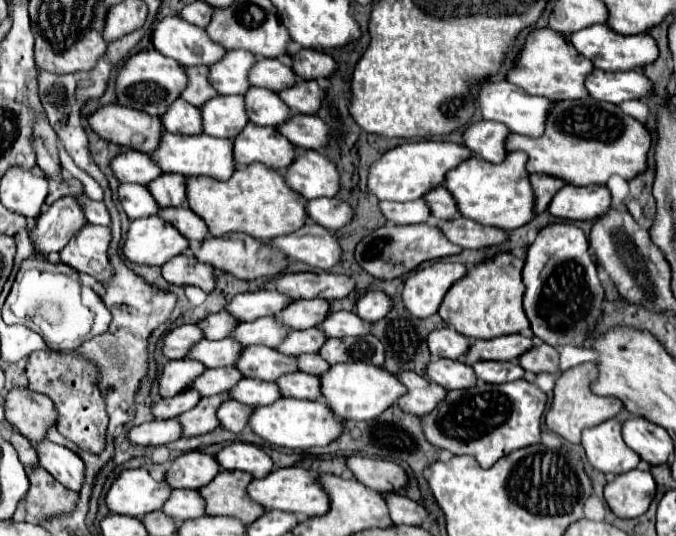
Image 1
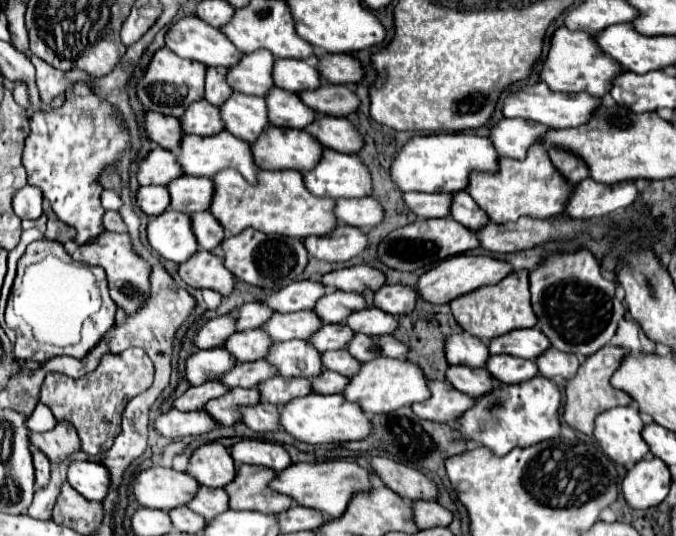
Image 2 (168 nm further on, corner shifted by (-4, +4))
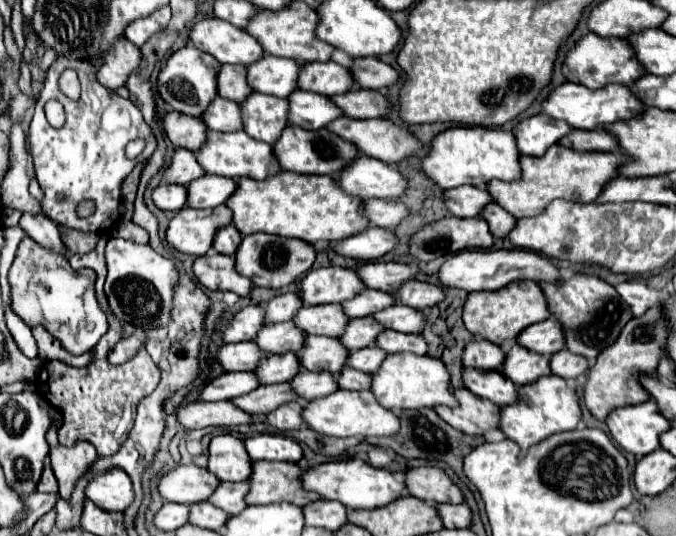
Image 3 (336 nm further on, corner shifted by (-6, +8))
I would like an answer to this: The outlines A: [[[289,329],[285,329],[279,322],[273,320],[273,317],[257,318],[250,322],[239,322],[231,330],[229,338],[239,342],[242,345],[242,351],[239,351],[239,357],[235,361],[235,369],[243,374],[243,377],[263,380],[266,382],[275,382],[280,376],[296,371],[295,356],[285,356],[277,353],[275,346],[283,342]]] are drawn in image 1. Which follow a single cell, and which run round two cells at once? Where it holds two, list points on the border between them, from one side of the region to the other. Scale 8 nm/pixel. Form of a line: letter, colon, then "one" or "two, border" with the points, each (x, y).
A: two, border (243, 347), (260, 344), (274, 348)

